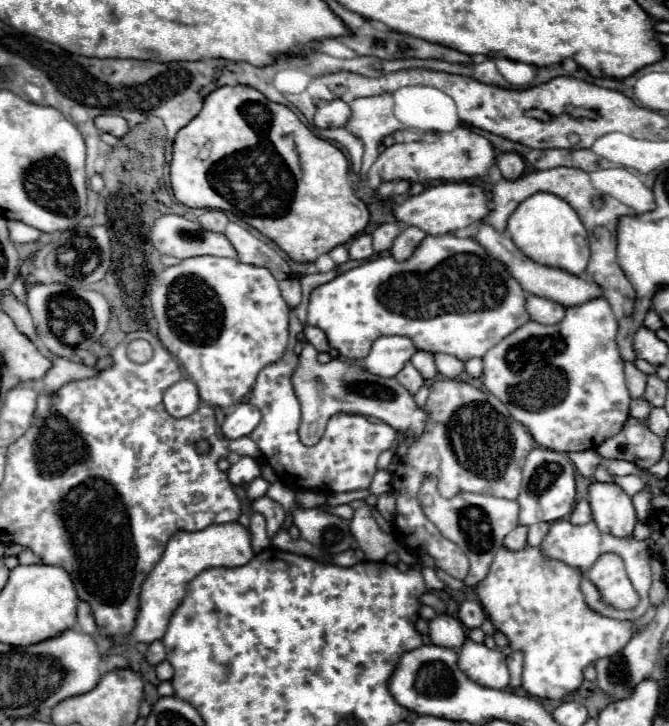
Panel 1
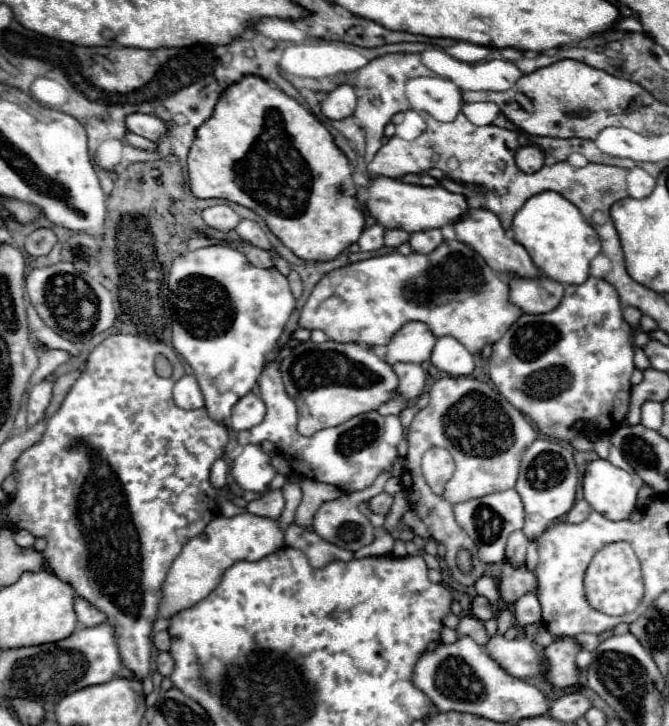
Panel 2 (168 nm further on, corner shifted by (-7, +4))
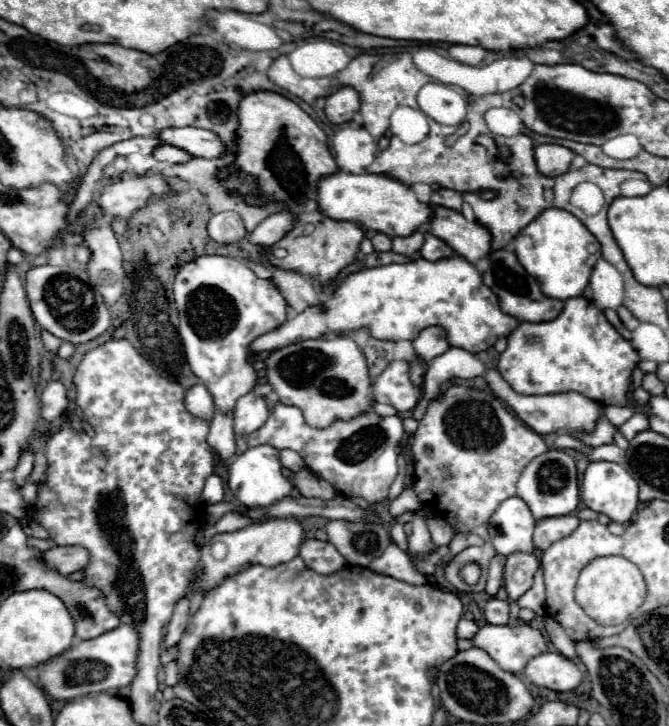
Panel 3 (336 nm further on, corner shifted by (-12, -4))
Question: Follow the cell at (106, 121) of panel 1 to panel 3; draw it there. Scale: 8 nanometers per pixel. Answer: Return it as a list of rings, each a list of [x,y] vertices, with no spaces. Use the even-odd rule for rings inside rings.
[[[168,128],[156,136],[162,138],[166,144],[184,148],[186,152],[200,158],[220,158],[228,150],[220,136],[202,128]]]

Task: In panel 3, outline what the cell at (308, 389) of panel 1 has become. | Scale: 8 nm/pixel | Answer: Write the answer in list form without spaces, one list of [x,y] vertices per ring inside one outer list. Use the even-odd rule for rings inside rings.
[[[324,336],[324,338],[316,338],[316,340],[296,342],[296,344],[284,346],[282,350],[272,352],[264,360],[264,364],[266,364],[266,382],[274,388],[280,402],[300,408],[310,426],[326,428],[336,418],[350,420],[350,418],[370,410],[372,398],[368,394],[370,394],[372,380],[368,376],[366,358],[364,358],[362,350],[358,348],[358,344],[350,336]]]

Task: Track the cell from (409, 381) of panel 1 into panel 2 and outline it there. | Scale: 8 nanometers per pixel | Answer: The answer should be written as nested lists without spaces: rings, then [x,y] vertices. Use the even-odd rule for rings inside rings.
[[[395,364],[393,366],[397,378],[399,378],[399,392],[405,400],[417,400],[425,390],[427,372],[421,364]]]

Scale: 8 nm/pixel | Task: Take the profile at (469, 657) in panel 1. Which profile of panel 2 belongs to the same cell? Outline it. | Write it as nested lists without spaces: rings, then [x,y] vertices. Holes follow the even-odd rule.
[[[495,634],[485,644],[485,652],[515,678],[529,678],[543,672],[543,656],[529,638],[505,640]]]

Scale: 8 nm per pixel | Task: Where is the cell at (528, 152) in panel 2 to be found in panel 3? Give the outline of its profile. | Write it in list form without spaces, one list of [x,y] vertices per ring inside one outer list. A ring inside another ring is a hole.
[[[558,144],[536,146],[536,164],[544,176],[560,176],[568,172],[574,156],[576,154],[570,148],[564,148]]]

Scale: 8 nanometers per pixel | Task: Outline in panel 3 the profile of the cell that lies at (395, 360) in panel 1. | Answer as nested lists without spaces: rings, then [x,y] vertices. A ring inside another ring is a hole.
[[[430,326],[430,328],[422,330],[418,334],[418,338],[414,340],[416,354],[420,356],[420,360],[426,360],[426,362],[444,354],[448,348],[450,348],[450,344],[446,340],[444,328],[436,328],[436,326]]]

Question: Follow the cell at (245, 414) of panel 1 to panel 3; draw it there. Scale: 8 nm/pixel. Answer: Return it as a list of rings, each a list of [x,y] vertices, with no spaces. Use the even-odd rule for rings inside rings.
[[[254,392],[244,394],[234,408],[234,432],[236,434],[252,434],[268,420],[268,406],[264,398],[256,396]]]

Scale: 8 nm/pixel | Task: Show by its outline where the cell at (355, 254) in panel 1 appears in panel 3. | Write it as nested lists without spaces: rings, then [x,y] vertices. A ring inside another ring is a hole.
[[[376,232],[376,234],[372,236],[372,244],[374,244],[374,250],[376,250],[376,252],[388,252],[388,250],[392,248],[392,240],[390,240],[388,236],[380,234],[380,232]]]

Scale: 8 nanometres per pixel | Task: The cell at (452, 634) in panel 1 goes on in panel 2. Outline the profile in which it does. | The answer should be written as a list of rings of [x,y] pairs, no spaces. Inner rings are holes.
[[[463,616],[459,620],[459,626],[457,626],[457,634],[459,636],[469,636],[473,638],[477,644],[487,644],[489,636],[485,634],[485,628],[483,628],[483,622],[477,620],[477,618],[471,618],[471,616]]]

